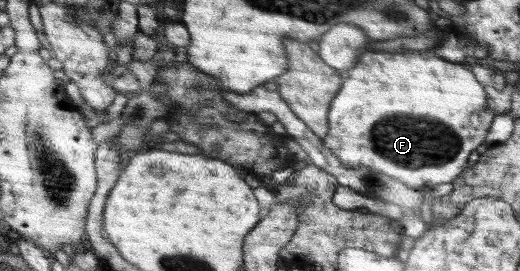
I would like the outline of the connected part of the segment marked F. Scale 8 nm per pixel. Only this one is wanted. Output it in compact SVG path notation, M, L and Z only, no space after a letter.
M429 51L363 53L342 83L328 111L329 129L322 139L324 146L341 160L343 167L371 168L411 189L429 191L437 185L452 183L467 168L469 155L484 143L495 117L487 107L484 87L475 81L473 73Z

